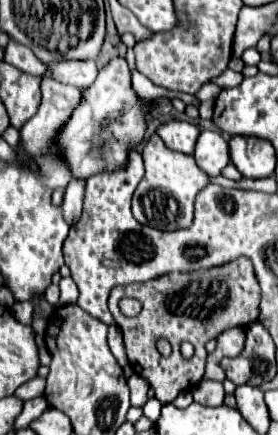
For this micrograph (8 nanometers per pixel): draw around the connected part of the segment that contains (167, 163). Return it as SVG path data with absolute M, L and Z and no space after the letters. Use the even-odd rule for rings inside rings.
M156 134L144 146L142 158L144 158L146 174L132 198L134 218L156 230L190 228L194 222L194 200L198 192L202 192L210 184L208 174L196 166L194 156L184 156L182 152L174 152L166 148L162 138Z

